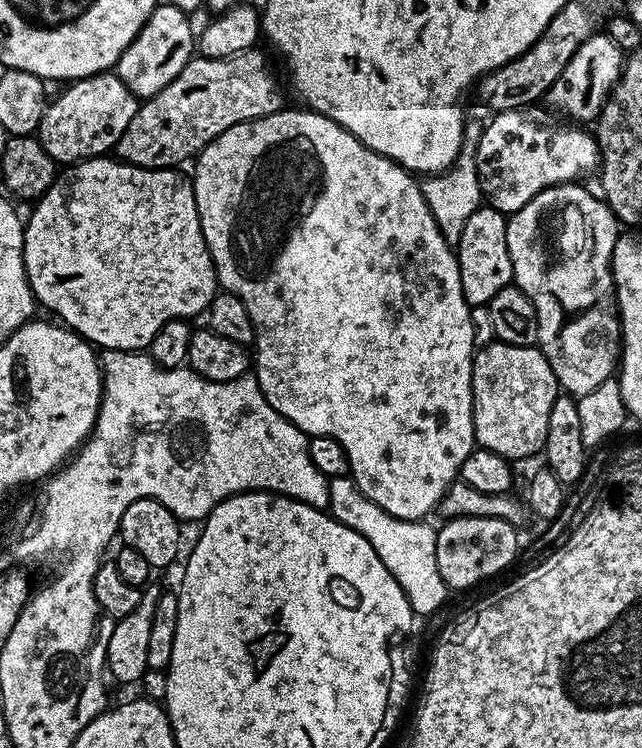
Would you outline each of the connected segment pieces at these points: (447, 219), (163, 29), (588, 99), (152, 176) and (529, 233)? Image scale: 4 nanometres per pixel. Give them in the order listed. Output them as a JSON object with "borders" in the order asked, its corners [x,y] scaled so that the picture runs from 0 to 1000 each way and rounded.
{"borders":[[[[731,159],[723,167],[723,189],[717,197],[717,205],[702,225],[653,242],[657,259],[664,265],[664,275],[670,275],[670,286],[676,286],[676,297],[682,297],[682,307],[688,307],[698,325],[706,329],[715,328],[720,307],[726,307],[726,295],[732,293],[732,286],[738,286],[751,277],[751,258],[741,226],[741,202],[748,180],[752,178],[754,166],[749,162]]],[[[266,3],[245,4],[243,12],[227,24],[221,40],[196,61],[179,88],[181,103],[199,116],[220,135],[227,135],[246,120],[265,115],[277,99],[283,99],[293,82],[302,75],[302,37],[294,17],[277,13]]],[[[925,45],[907,56],[907,61],[894,70],[894,78],[882,83],[882,94],[857,115],[850,130],[850,139],[868,144],[872,150],[885,150],[886,162],[910,163],[903,160],[927,162],[941,146],[947,127],[953,124],[953,116],[966,108],[966,98],[972,90],[975,71],[945,45]]],[[[167,207],[146,209],[140,214],[126,214],[89,229],[86,243],[72,254],[72,259],[65,259],[61,267],[55,269],[51,278],[56,279],[40,289],[37,354],[50,384],[50,394],[67,410],[70,406],[89,422],[83,422],[89,429],[98,430],[151,467],[182,465],[192,471],[229,467],[240,447],[246,447],[246,441],[252,441],[252,436],[259,436],[259,430],[301,425],[299,422],[308,421],[310,417],[312,421],[322,418],[326,406],[336,396],[340,389],[336,357],[327,345],[321,318],[315,313],[299,243],[293,238],[285,241],[274,230],[279,229],[268,225],[217,225],[207,219],[195,219],[185,211],[170,211]]],[[[893,243],[866,246],[861,251],[852,251],[832,259],[832,265],[826,265],[826,270],[819,270],[819,275],[813,275],[813,281],[799,283],[790,290],[790,297],[788,329],[794,334],[798,372],[804,384],[812,385],[819,392],[826,404],[832,404],[832,414],[838,420],[838,452],[841,453],[838,464],[847,472],[849,479],[860,485],[868,515],[883,528],[902,532],[919,527],[919,521],[925,521],[925,516],[938,516],[938,511],[955,507],[969,475],[969,440],[960,405],[960,380],[953,376],[953,342],[963,314],[960,287],[953,285],[952,278],[939,266],[921,263],[908,249]]]]}

